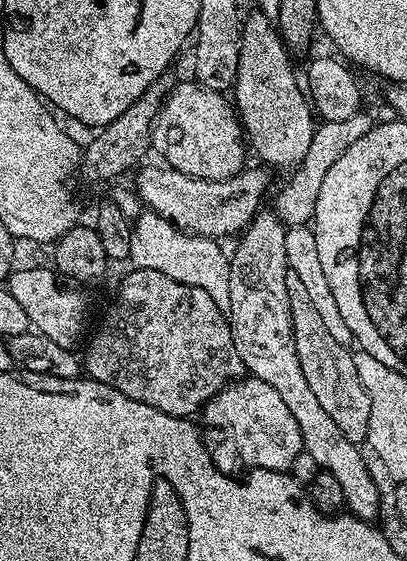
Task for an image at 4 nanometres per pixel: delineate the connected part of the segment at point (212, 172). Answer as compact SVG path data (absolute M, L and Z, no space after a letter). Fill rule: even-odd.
M194 80L180 81L167 95L155 120L151 140L154 153L159 153L170 169L194 178L220 182L238 174L245 166L245 131L232 99L226 93L206 89Z

